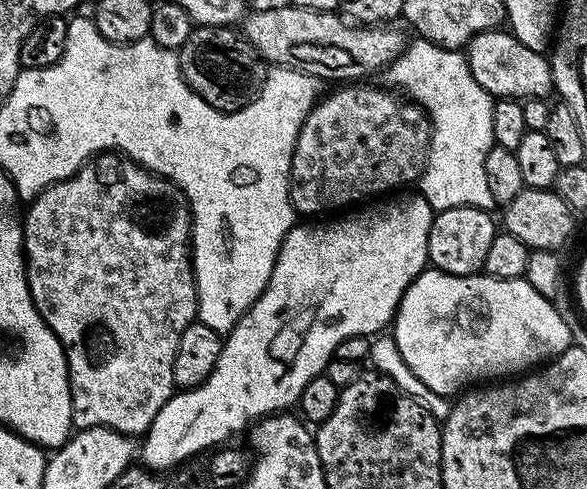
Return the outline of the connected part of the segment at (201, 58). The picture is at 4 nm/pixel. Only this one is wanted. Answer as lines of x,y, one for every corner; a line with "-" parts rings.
194,27
191,38
179,50
181,73
186,82
212,108
221,112
238,112
258,96
265,85
267,61
232,27

